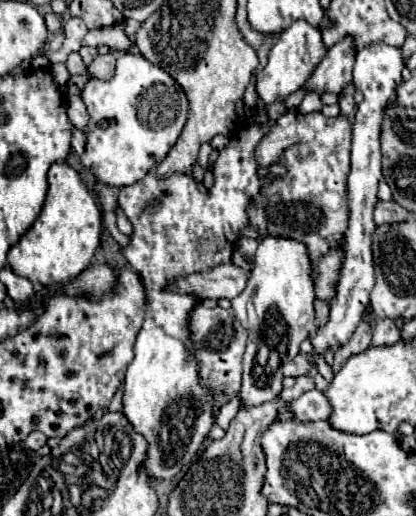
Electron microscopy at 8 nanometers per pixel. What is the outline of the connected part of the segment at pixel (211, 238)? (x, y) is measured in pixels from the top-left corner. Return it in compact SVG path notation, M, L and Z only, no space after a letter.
M277 100L263 108L267 112L265 122L251 122L237 130L235 136L231 136L231 142L219 150L219 158L213 166L215 182L211 190L201 192L197 184L193 182L193 176L189 174L171 174L171 176L157 176L149 172L143 180L119 188L119 206L129 218L133 226L133 234L129 236L129 246L123 246L121 252L127 258L127 262L141 274L143 286L145 286L145 322L143 328L137 334L135 342L135 360L129 364L125 374L125 392L123 392L123 414L133 424L135 432L143 434L149 442L149 452L143 468L153 478L169 480L173 478L183 466L187 466L199 452L199 446L207 438L211 426L215 424L213 414L213 390L205 390L201 386L201 380L197 378L197 360L193 360L193 334L189 334L189 314L195 306L199 306L203 300L195 292L175 292L167 286L177 282L179 278L187 278L197 272L207 272L213 266L219 266L223 262L231 262L231 256L235 252L237 242L241 240L241 232L245 226L249 226L249 214L247 208L253 202L253 198L275 178L285 176L285 166L275 162L269 166L265 174L259 172L259 164L255 158L255 148L259 146L261 138L275 126L277 118L281 118L287 112L297 112L297 108L287 108L283 100Z

